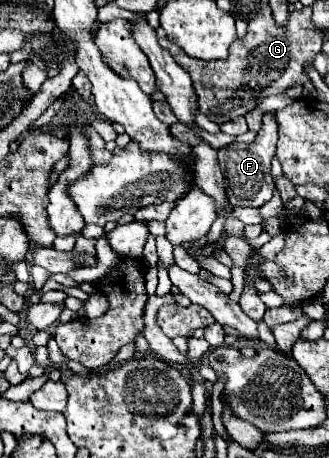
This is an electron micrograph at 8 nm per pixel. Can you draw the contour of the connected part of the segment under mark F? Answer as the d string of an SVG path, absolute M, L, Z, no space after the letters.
M274 111L262 113L262 127L258 131L258 137L252 143L232 143L218 151L218 161L224 173L224 185L228 201L234 207L260 207L266 201L272 199L274 193L274 179L270 175L270 161L276 153L276 141L278 141L278 121L274 117Z

